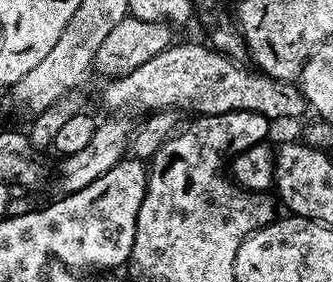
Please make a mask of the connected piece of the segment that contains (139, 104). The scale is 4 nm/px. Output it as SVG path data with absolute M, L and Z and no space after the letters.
M179 43L158 53L158 57L150 57L146 65L138 65L138 69L129 75L108 82L110 84L104 89L104 103L112 110L109 112L153 113L193 107L197 116L249 111L276 121L296 119L306 111L304 93L295 82L275 79L251 66L243 67L233 56L224 55L211 45L203 47L200 43Z

